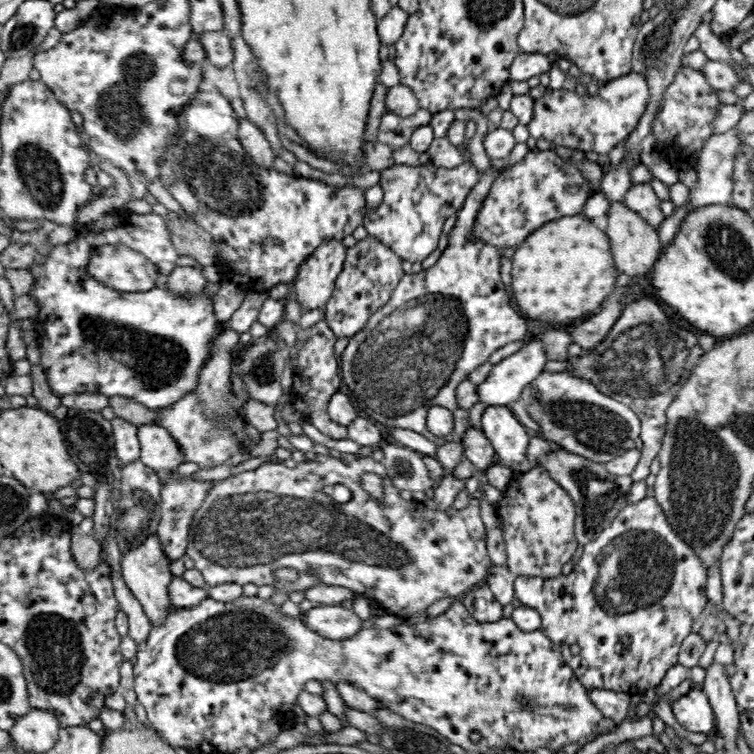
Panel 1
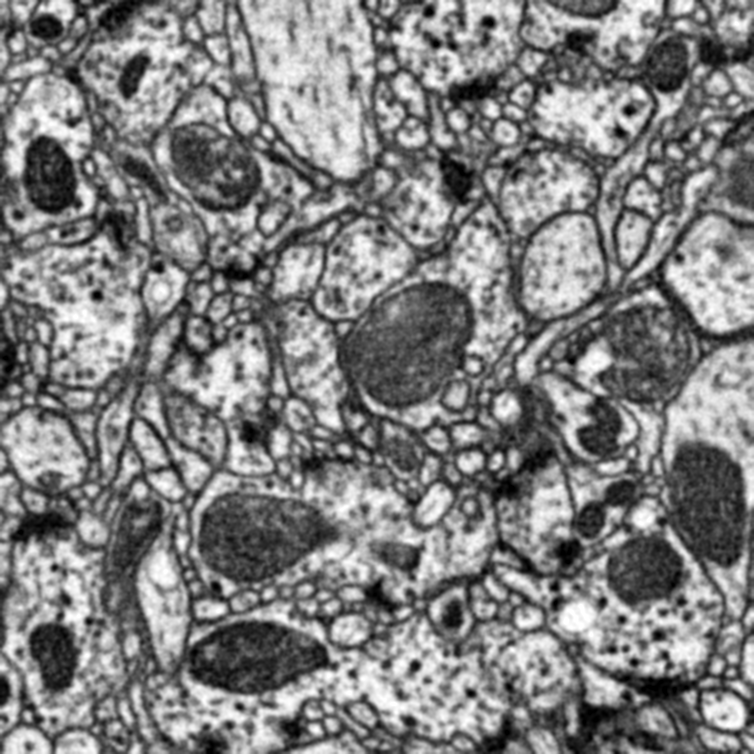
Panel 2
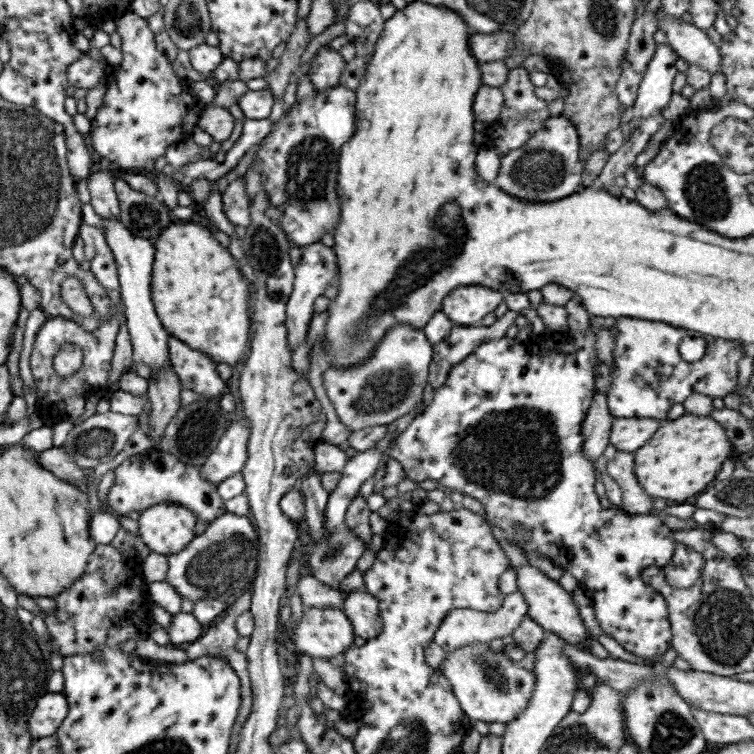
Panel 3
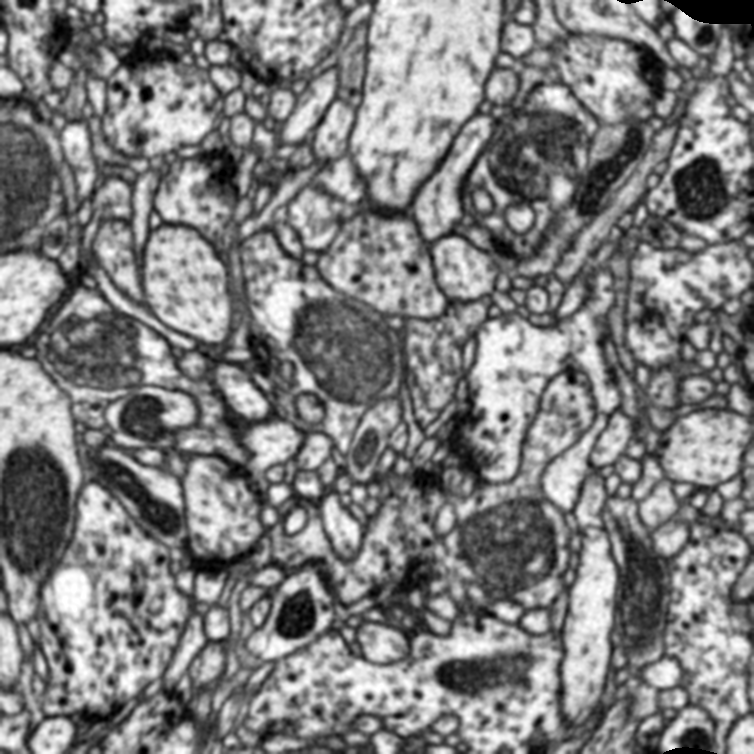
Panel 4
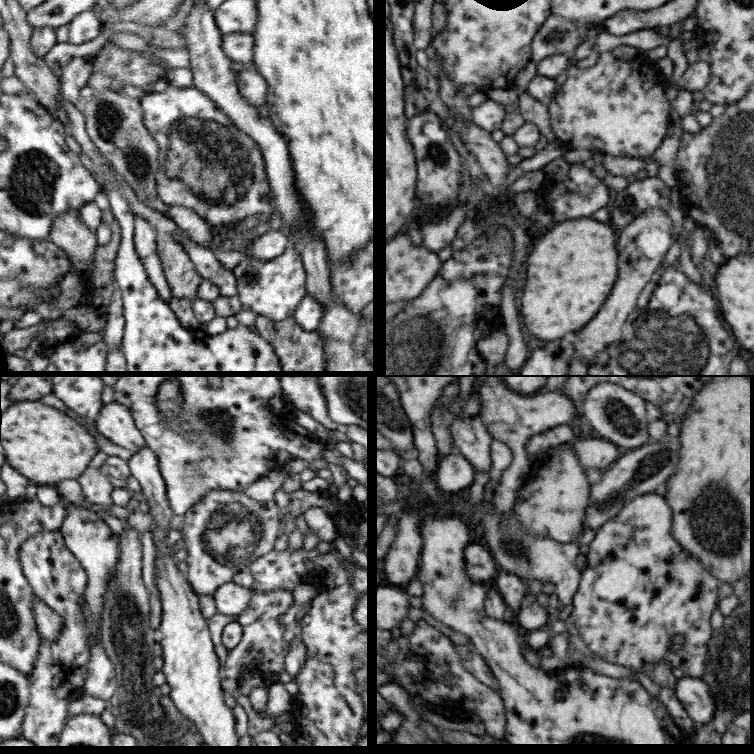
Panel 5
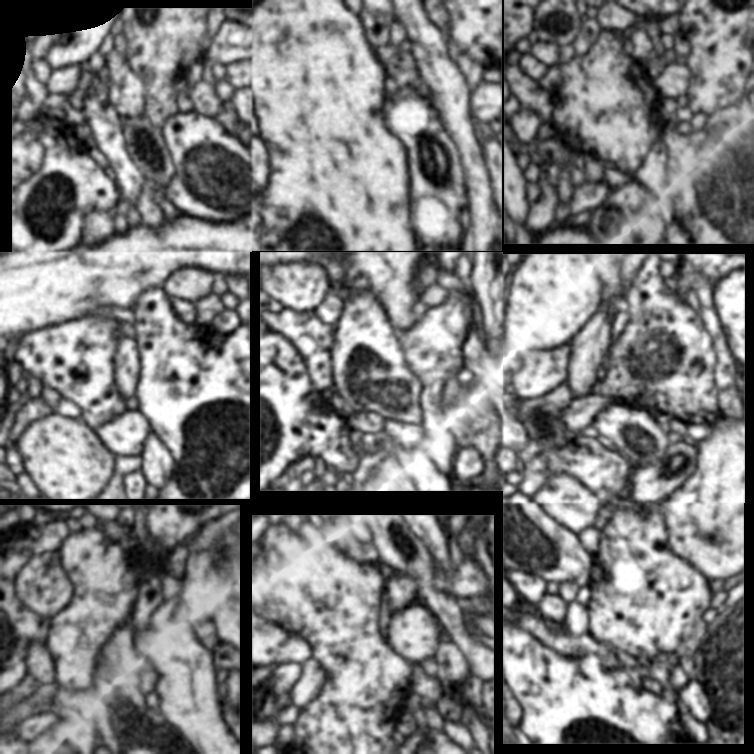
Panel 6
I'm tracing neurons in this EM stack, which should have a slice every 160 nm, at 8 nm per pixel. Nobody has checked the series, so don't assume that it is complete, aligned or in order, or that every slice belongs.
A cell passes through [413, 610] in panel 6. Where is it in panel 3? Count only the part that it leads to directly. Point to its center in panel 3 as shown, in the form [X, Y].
[321, 633]

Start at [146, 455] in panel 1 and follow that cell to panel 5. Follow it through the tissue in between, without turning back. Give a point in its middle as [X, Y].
[115, 424]

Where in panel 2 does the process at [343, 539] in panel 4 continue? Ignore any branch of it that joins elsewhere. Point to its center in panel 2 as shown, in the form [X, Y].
[438, 501]

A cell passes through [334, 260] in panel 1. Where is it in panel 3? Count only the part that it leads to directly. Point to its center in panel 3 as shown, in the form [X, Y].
[465, 305]

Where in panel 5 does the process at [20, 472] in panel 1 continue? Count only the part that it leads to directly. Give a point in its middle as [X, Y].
[47, 445]

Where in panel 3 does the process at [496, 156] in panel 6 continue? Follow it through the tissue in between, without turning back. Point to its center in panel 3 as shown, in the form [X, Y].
[235, 204]

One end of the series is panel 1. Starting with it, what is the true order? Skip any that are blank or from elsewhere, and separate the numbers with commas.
1, 2, 4, 5, 6, 3

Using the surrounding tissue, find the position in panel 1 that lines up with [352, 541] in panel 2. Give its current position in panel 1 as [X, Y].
[352, 540]

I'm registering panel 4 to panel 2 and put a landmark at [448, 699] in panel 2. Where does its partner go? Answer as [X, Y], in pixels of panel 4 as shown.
[294, 699]

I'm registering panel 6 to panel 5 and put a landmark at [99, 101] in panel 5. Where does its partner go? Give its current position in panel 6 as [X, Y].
[122, 121]

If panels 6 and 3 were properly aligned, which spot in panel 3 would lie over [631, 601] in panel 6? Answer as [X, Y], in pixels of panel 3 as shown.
[118, 615]

